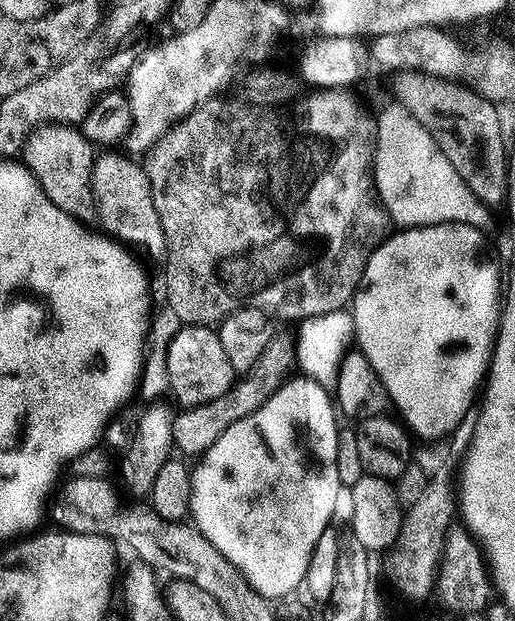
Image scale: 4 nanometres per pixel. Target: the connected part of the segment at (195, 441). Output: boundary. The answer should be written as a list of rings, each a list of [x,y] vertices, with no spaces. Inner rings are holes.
[[[274,338],[270,340],[268,347],[259,355],[259,359],[253,364],[251,375],[245,375],[236,382],[234,388],[225,394],[223,399],[209,401],[205,405],[185,407],[173,418],[172,444],[181,453],[186,453],[192,459],[200,458],[202,453],[207,452],[211,443],[231,427],[239,419],[251,415],[270,395],[281,386],[281,382],[290,376],[289,368],[292,370],[295,365],[294,348],[283,339]]]

